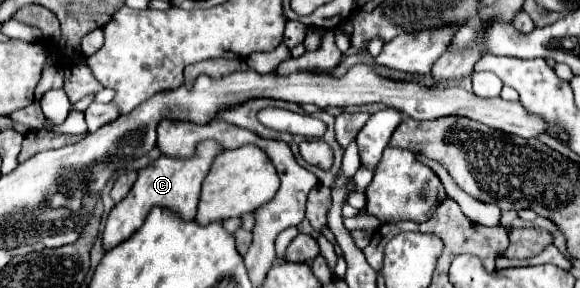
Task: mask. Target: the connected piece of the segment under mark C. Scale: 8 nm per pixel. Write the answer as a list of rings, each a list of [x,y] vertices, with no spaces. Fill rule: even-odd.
[[[204,141],[198,145],[198,155],[192,159],[170,159],[170,157],[158,157],[154,163],[138,171],[138,179],[130,193],[114,205],[106,219],[106,227],[102,233],[102,247],[104,251],[114,249],[122,241],[130,239],[142,225],[144,219],[148,217],[152,207],[162,207],[172,213],[176,213],[184,221],[192,221],[196,215],[196,205],[200,199],[200,185],[202,179],[206,177],[212,159],[220,153],[222,149],[214,141]]]

